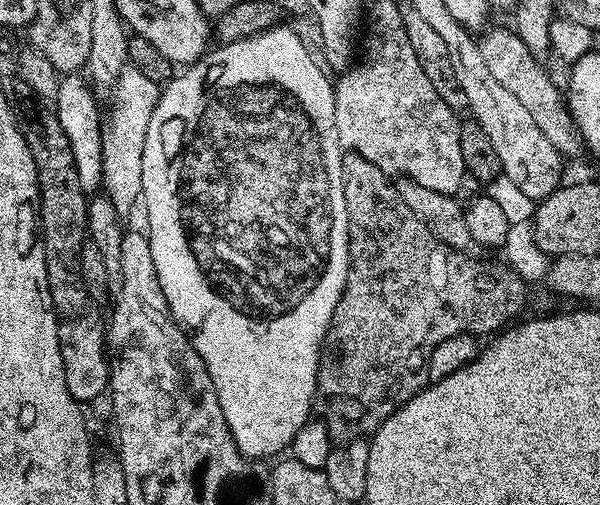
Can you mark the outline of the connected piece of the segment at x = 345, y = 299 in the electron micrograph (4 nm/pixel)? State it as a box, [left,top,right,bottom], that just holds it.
[314,152,527,443]

